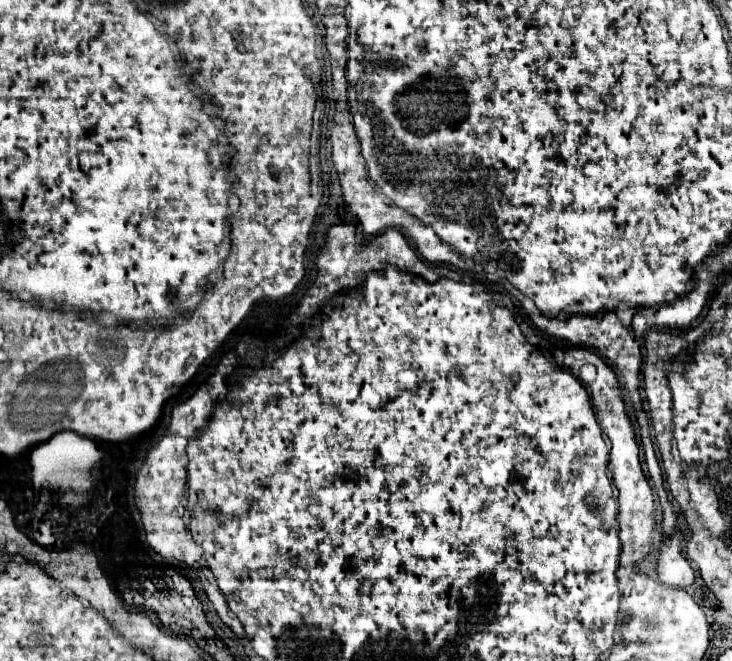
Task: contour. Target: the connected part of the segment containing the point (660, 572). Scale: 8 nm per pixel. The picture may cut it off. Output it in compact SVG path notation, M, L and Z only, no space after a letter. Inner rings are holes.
M679 534L665 538L665 542L659 546L657 576L663 584L671 584L671 586L679 586L679 588L691 586L695 582L695 570L691 568L689 560L681 554L681 536Z

